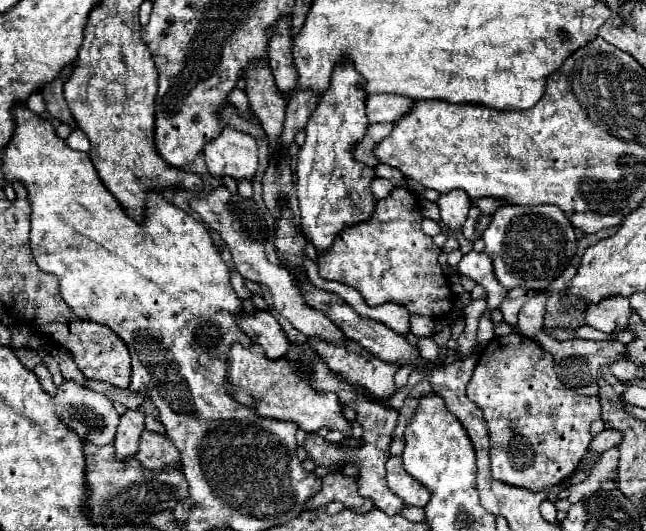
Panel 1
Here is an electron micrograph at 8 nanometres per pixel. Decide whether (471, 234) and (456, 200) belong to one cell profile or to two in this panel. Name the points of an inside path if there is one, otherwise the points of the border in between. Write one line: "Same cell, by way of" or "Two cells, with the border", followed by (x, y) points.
Two cells, with the border (462, 232), (463, 225), (467, 220), (472, 205)

